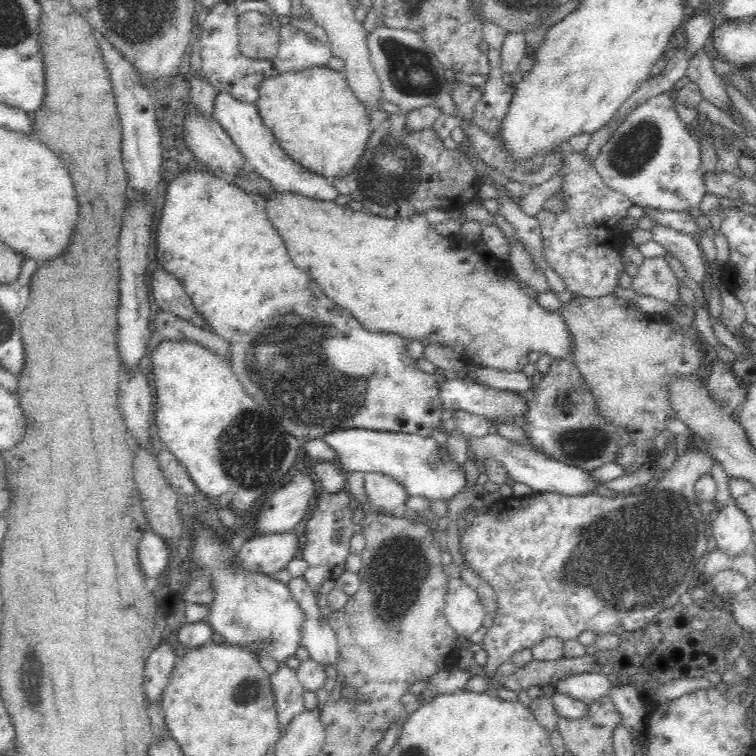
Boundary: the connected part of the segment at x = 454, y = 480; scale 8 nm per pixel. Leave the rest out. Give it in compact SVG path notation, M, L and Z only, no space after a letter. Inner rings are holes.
M348 429L324 435L329 449L339 452L345 470L365 473L383 473L398 481L409 496L423 496L432 501L452 500L468 488L468 476L463 464L452 460L447 448L431 436L405 432L380 432L366 429Z

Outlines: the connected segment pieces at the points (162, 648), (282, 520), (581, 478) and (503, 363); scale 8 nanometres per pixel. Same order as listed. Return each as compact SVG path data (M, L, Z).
M170 642L152 647L145 660L145 688L148 698L157 700L167 685L170 673L179 657Z
M296 474L261 506L254 534L295 529L304 520L305 510L316 500L316 494L314 478Z
M489 434L484 438L469 438L471 447L475 449L480 460L486 454L493 454L508 470L509 476L518 482L529 485L534 493L558 493L566 496L586 496L598 494L599 488L607 487L607 482L598 482L590 470L581 466L570 465L561 460L554 460L536 448L516 444L499 434Z
M270 188L268 192L256 192L252 194L257 204L262 207L262 211L269 219L276 232L283 238L284 246L287 248L288 254L291 256L291 261L303 271L307 271L311 278L318 282L318 286L324 290L324 294L328 298L332 298L338 306L346 308L352 316L366 327L371 327L373 331L376 328L387 328L390 332L398 332L407 340L417 339L422 344L428 342L441 342L448 344L459 352L464 363L473 363L476 356L480 356L480 360L484 360L484 367L491 367L497 370L516 371L520 369L518 365L521 363L522 357L526 356L530 351L548 354L553 359L574 359L575 355L575 336L573 336L571 328L568 328L567 321L564 320L563 312L554 312L544 309L538 305L540 302L534 297L534 293L530 290L523 290L518 287L515 281L510 281L509 264L507 260L503 260L490 252L487 244L483 241L482 236L478 236L476 240L467 242L460 239L449 239L444 237L435 230L423 214L411 215L408 217L382 217L369 211L356 211L350 208L349 204L336 204L333 200L322 200L314 196L306 196L302 192L294 192L291 189Z

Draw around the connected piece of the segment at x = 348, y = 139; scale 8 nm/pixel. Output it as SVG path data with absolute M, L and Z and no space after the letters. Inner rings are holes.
M320 65L286 68L282 73L265 77L265 80L260 82L258 93L259 98L255 106L261 120L273 132L280 147L306 168L330 178L344 176L354 168L356 161L363 155L365 145L371 136L370 110L356 96L342 71Z

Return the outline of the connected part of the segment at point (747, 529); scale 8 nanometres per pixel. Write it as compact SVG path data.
M732 496L726 500L726 506L718 511L711 530L720 550L736 555L751 551L753 547L751 520Z

